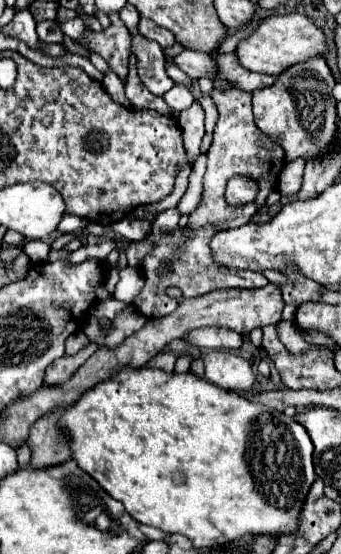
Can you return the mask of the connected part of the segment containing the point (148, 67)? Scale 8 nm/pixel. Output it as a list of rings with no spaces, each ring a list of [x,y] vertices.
[[[134,34],[130,54],[138,58],[138,76],[152,94],[164,96],[174,86],[174,82],[166,76],[166,70],[164,70],[166,58],[158,42],[148,40],[140,34]]]

